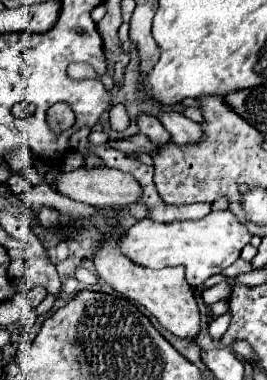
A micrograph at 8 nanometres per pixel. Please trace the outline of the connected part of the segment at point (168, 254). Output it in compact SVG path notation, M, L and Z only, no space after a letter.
M231 210L223 212L211 212L207 218L201 220L183 220L183 222L153 222L149 218L143 218L135 222L123 236L121 236L121 252L127 254L131 262L137 262L137 266L145 268L165 268L165 266L183 266L185 268L185 280L195 288L201 286L209 276L223 272L227 266L231 266L245 244L249 244L251 234L237 220L237 216Z

